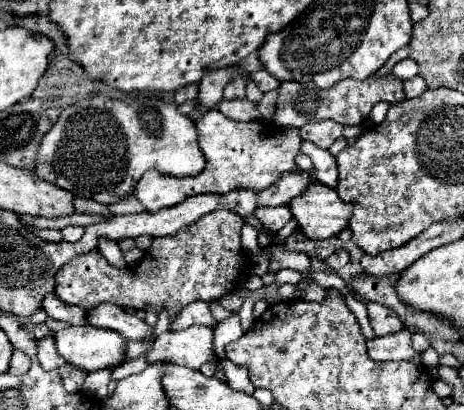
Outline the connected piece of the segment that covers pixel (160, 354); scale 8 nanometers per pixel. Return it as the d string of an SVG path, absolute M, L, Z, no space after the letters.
M189 326L177 332L163 332L145 354L149 364L171 362L195 370L213 360L213 356L213 330L207 326Z

